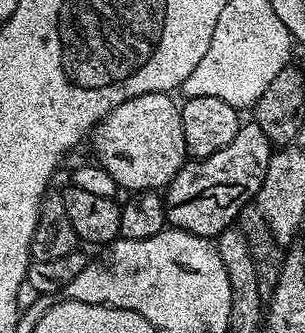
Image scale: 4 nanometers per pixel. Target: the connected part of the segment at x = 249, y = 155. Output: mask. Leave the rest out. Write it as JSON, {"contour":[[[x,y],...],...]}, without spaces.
{"contour":[[[240,124],[237,135],[233,135],[233,143],[225,143],[221,151],[213,151],[213,155],[208,157],[188,160],[167,184],[165,190],[166,224],[172,229],[180,229],[208,239],[214,239],[221,231],[232,228],[236,224],[239,212],[258,198],[261,183],[265,183],[265,171],[269,171],[269,159],[272,152],[272,143],[259,125]]]}

